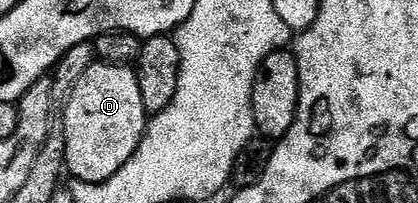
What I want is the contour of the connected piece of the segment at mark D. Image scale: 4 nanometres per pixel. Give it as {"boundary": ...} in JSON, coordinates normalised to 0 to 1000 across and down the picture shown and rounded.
{"boundary":[[[237,305],[218,325],[175,433],[156,507],[146,635],[156,670],[158,833],[191,897],[249,897],[313,783],[352,640],[356,567],[337,512],[330,360],[311,320],[268,325]]]}

